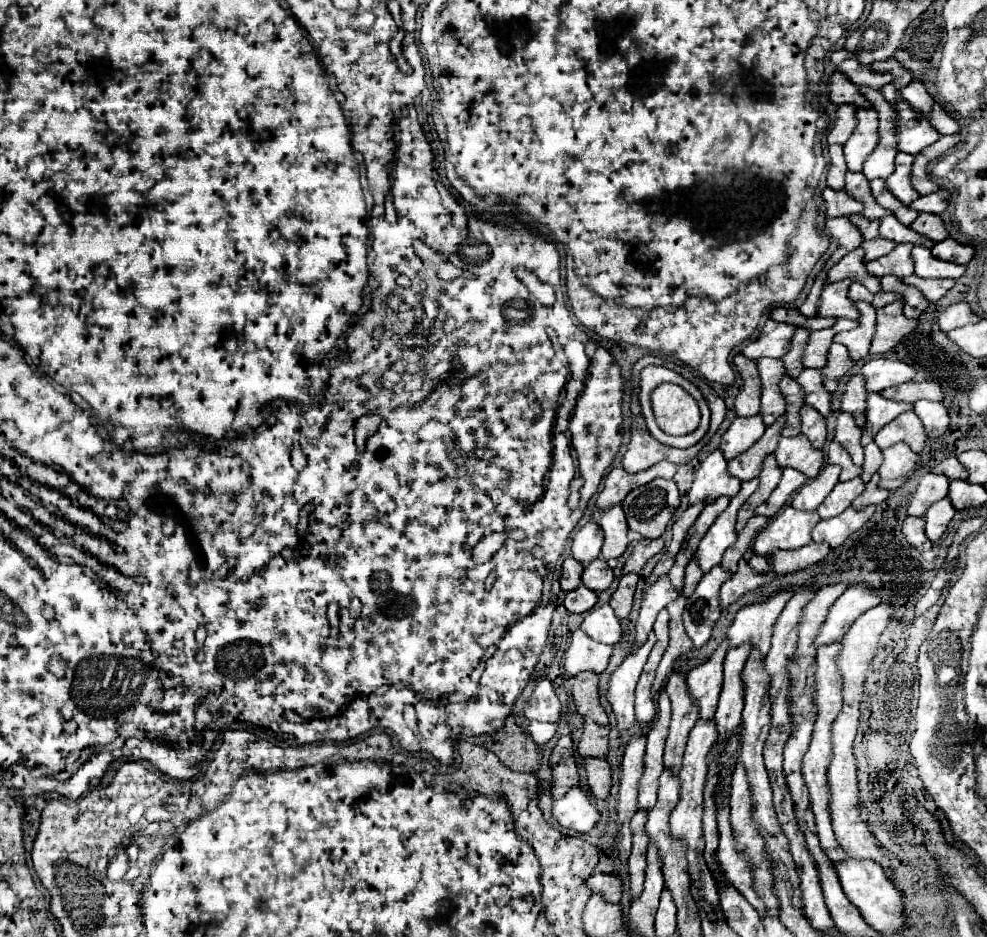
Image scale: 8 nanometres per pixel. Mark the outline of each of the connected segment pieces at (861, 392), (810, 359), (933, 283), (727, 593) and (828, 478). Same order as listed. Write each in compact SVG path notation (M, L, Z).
M853 376L847 382L845 394L841 398L841 412L849 412L853 414L853 420L859 428L865 426L865 386L863 386L863 378L861 376Z
M837 320L827 330L817 330L809 334L805 352L803 352L803 366L805 368L821 368L825 366L825 354L833 342L833 336L843 330L853 330L857 326L857 320Z
M915 274L905 278L903 282L915 286L925 296L927 302L937 302L955 284L955 280L947 280L947 278L945 280L923 280L923 278L917 278Z
M741 560L737 572L721 586L721 594L719 594L721 610L725 610L733 602L737 602L743 594L747 594L747 592L751 592L751 590L755 590L759 586L767 586L773 578L775 578L773 572L769 572L769 574L753 574L749 564L745 560Z
M827 464L815 478L807 480L795 494L791 506L797 510L817 510L817 506L831 494L833 486L839 482L839 466Z

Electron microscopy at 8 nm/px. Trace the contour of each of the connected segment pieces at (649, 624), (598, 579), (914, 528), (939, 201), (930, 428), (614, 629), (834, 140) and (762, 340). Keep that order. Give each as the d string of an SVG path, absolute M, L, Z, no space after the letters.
M661 576L643 596L643 604L639 610L639 620L637 620L637 630L635 630L635 644L641 646L643 642L647 642L649 632L653 630L653 622L657 618L657 614L675 598L679 596L677 590L673 590L673 586L669 586L669 578Z
M595 558L591 564L585 566L583 570L583 576L581 576L583 584L595 592L601 592L601 590L607 590L613 582L613 570L607 566L605 560L599 560Z
M907 516L905 522L903 522L903 534L905 534L907 542L919 552L925 552L933 546L929 542L929 538L925 538L923 526L925 526L925 520L923 518L913 518L913 516Z
M937 190L937 192L929 194L929 196L919 196L909 206L913 206L913 210L917 210L917 212L941 214L947 208L947 200L949 200L949 192L947 190Z
M921 400L913 404L915 414L921 418L927 438L937 438L941 436L947 426L949 426L949 416L945 412L945 406L941 402L929 402L929 400Z
M609 604L593 608L581 622L581 630L593 640L603 644L615 644L621 638L621 624Z
M839 106L835 112L835 126L827 136L829 144L845 144L857 126L855 106Z
M767 320L759 338L749 342L741 350L741 354L751 360L759 360L765 356L767 358L781 358L781 354L785 354L785 346L789 346L789 338L793 336L793 330L795 330L795 326Z

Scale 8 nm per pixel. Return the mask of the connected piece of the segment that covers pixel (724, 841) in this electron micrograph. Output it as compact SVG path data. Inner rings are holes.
M721 810L721 816L717 814L719 822L719 848L717 848L717 858L721 862L721 870L725 870L725 876L733 886L747 898L747 902L753 904L759 914L765 914L765 906L761 906L761 900L757 898L753 884L751 884L751 874L749 874L749 864L741 854L737 854L733 846L733 830L729 826L729 810Z

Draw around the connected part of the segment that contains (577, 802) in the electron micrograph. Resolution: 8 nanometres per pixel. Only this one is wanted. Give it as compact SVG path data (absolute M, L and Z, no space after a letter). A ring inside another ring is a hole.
M575 786L563 798L553 802L553 818L565 828L587 834L589 830L595 828L599 820L599 812L589 802L587 792Z

